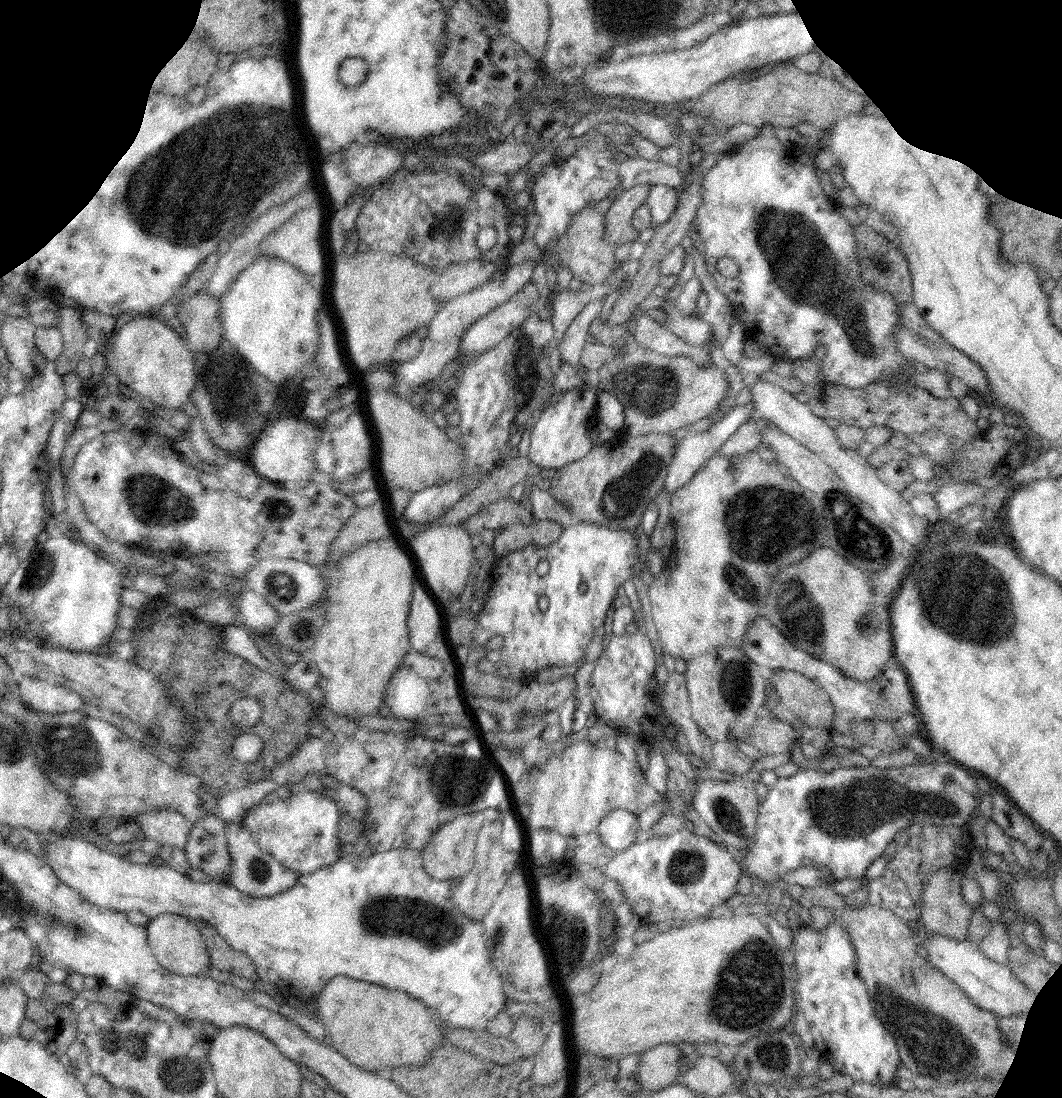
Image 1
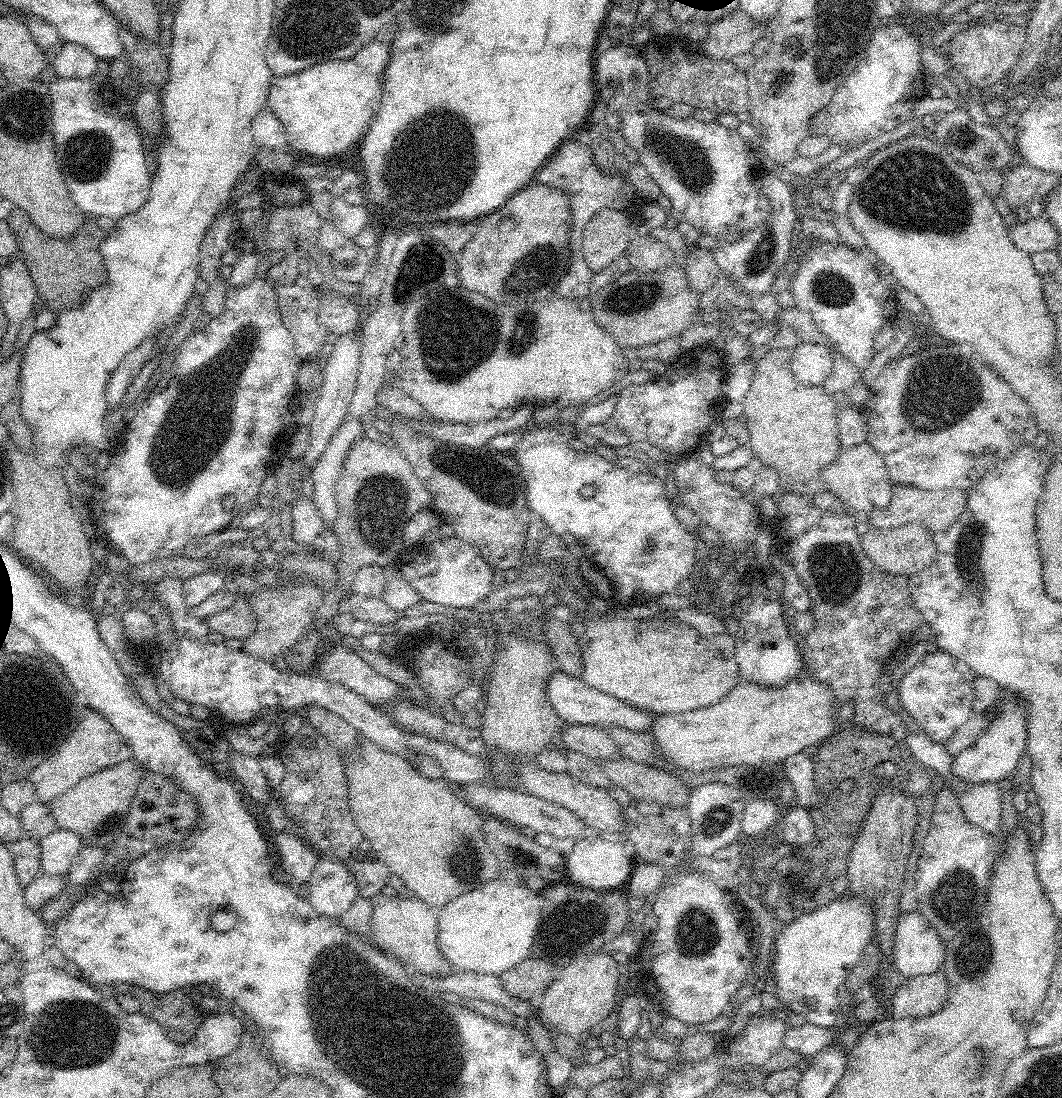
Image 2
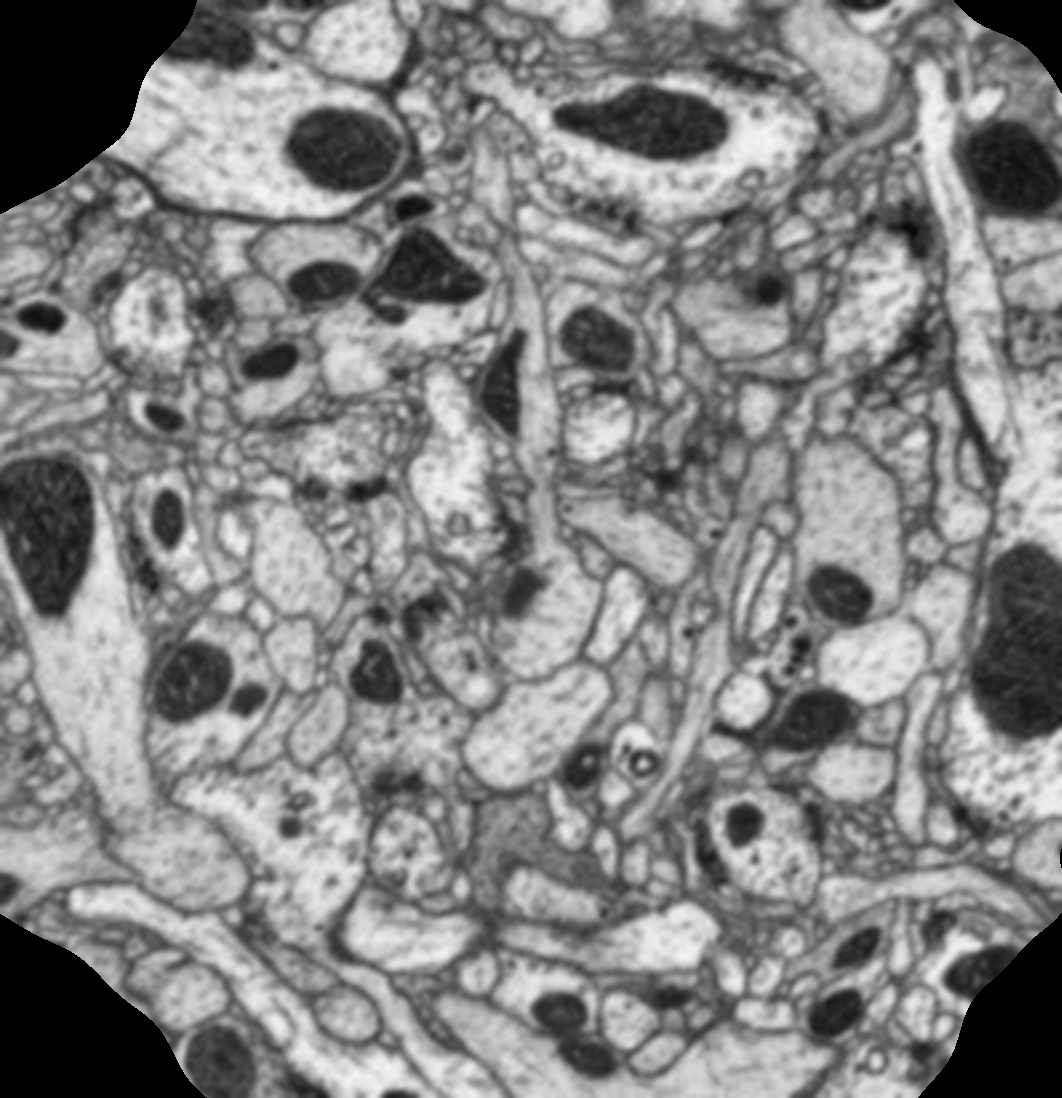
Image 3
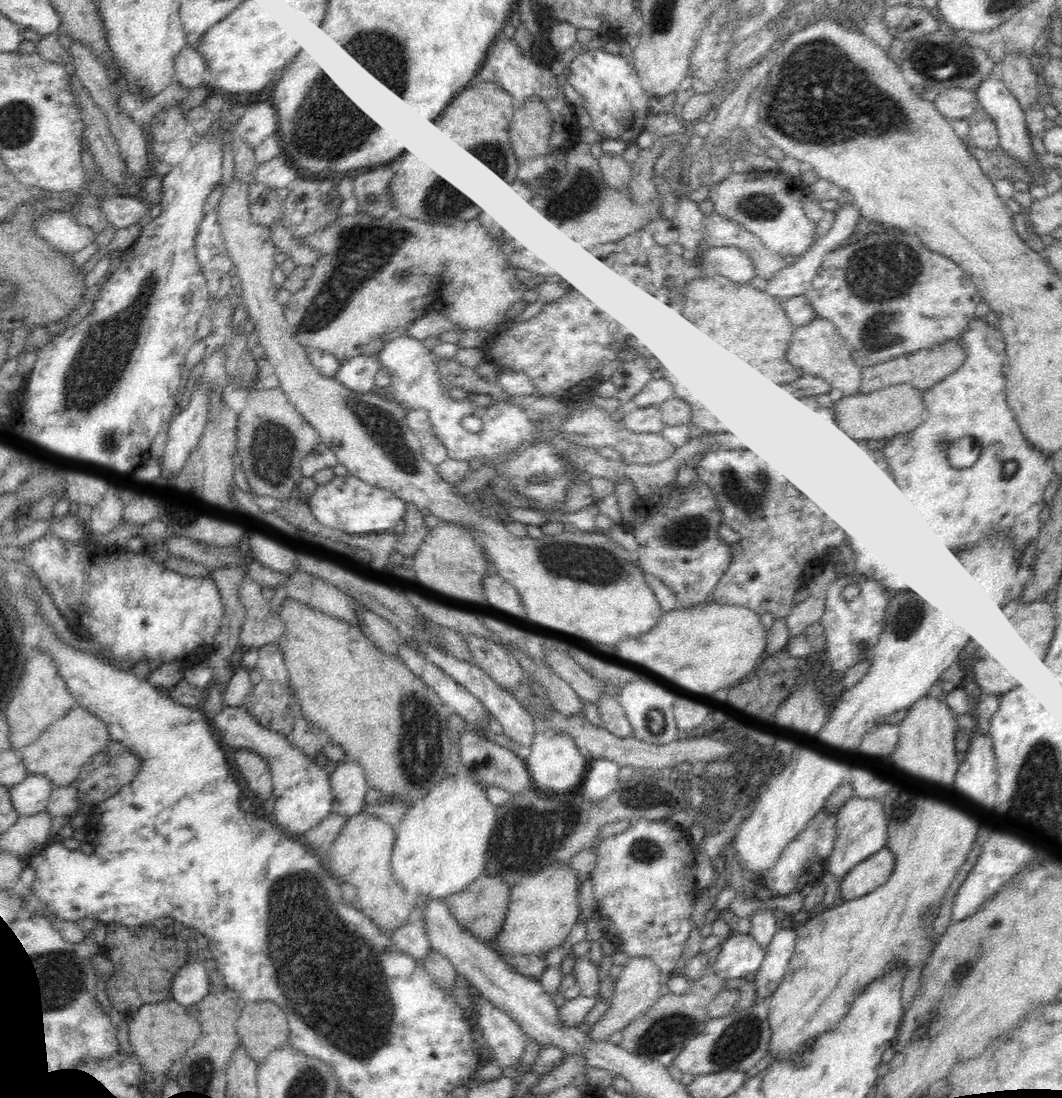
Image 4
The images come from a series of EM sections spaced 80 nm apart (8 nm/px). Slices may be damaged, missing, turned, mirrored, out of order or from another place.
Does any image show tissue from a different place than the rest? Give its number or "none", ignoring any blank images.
none

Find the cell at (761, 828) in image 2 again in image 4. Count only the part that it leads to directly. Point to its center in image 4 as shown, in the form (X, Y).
(689, 713)

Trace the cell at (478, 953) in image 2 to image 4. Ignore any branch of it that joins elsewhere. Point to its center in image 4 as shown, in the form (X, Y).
(447, 840)

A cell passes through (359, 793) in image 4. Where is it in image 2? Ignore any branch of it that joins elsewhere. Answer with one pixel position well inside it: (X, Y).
(371, 877)

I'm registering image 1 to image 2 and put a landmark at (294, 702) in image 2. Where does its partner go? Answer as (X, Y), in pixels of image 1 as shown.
(525, 241)

